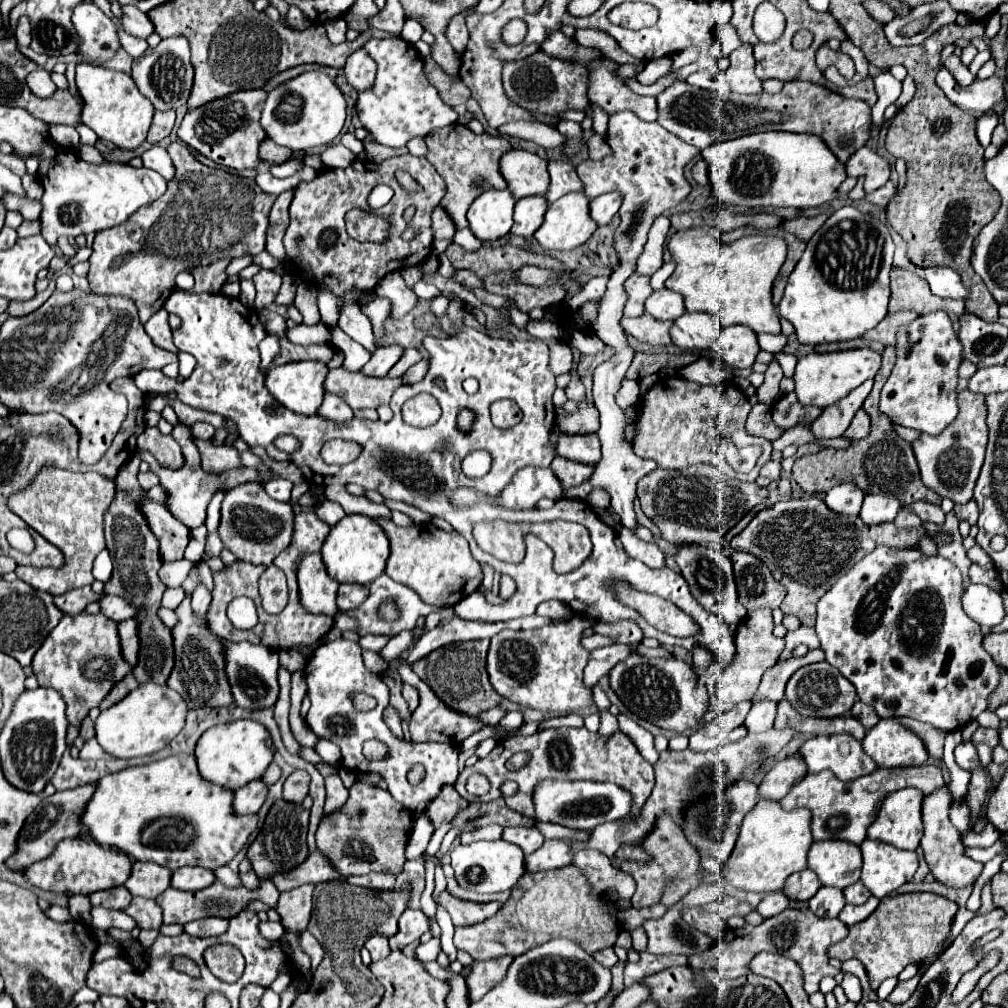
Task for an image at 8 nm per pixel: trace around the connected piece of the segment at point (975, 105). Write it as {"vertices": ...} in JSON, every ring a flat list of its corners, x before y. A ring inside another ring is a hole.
{"vertices":[[941,68,937,72,937,86,943,90,943,94,953,104,957,104,959,108,965,108,973,114,983,114,985,104,991,106,1005,98,1003,80,997,76,991,76,987,80,975,80,971,86,961,88,961,86,957,86,957,82,953,82,953,76,945,68]]}

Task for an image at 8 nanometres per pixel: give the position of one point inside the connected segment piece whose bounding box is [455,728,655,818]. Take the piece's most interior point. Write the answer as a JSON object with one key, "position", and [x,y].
{"position":[571,753]}

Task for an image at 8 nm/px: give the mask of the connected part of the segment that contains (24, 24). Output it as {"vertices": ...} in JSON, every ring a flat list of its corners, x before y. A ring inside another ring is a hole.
{"vertices":[[21,16,19,18,15,40,17,40,19,46,29,46,31,44,31,24,29,24,29,18,27,16]]}

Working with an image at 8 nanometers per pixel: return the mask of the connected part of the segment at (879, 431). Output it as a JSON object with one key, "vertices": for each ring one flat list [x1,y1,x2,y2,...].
{"vertices":[[885,346,883,364,881,364,881,370,875,376,875,386,873,386,871,394,867,396,867,400,863,402,863,410,867,414,873,414,873,430,869,432,869,436,859,440,859,442,853,442,845,450,825,448,817,454,801,456,801,458,795,460,793,478,805,494,825,494,827,486,831,488,831,486,841,484,841,482,857,482,857,486,861,486,861,490,865,490,865,494,889,492,889,494,895,494,903,504,911,504,911,502,917,502,917,500,925,500,925,502,931,502,931,504,941,504,943,498,935,490,927,488,921,482,919,466,917,466,917,460,913,456,911,444,905,442,903,438,899,438,897,432,893,430,891,422,881,412,877,412,879,392,881,392,883,384,891,374,893,358,895,358,895,348]]}

